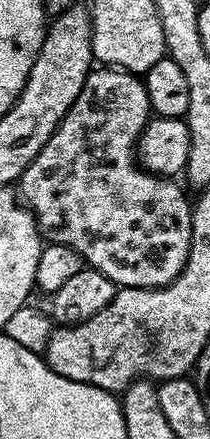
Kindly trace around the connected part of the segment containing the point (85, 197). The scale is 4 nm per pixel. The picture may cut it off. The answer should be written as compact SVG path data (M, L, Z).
M107 65L99 69L88 72L82 93L78 93L66 117L54 129L50 141L42 145L38 157L20 174L18 195L34 212L41 236L48 243L61 243L74 249L91 270L109 275L117 288L165 287L188 264L193 204L176 181L145 171L137 162L134 148L152 111L143 78Z

